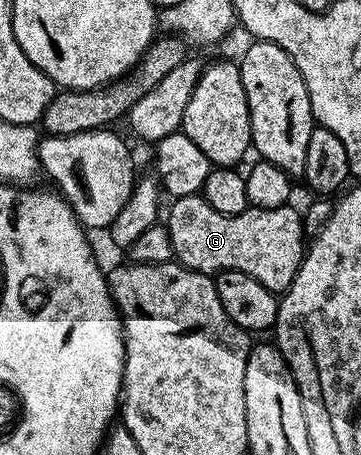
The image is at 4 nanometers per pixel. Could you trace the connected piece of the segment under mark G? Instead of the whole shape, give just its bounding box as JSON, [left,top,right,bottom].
[164,195,308,295]

